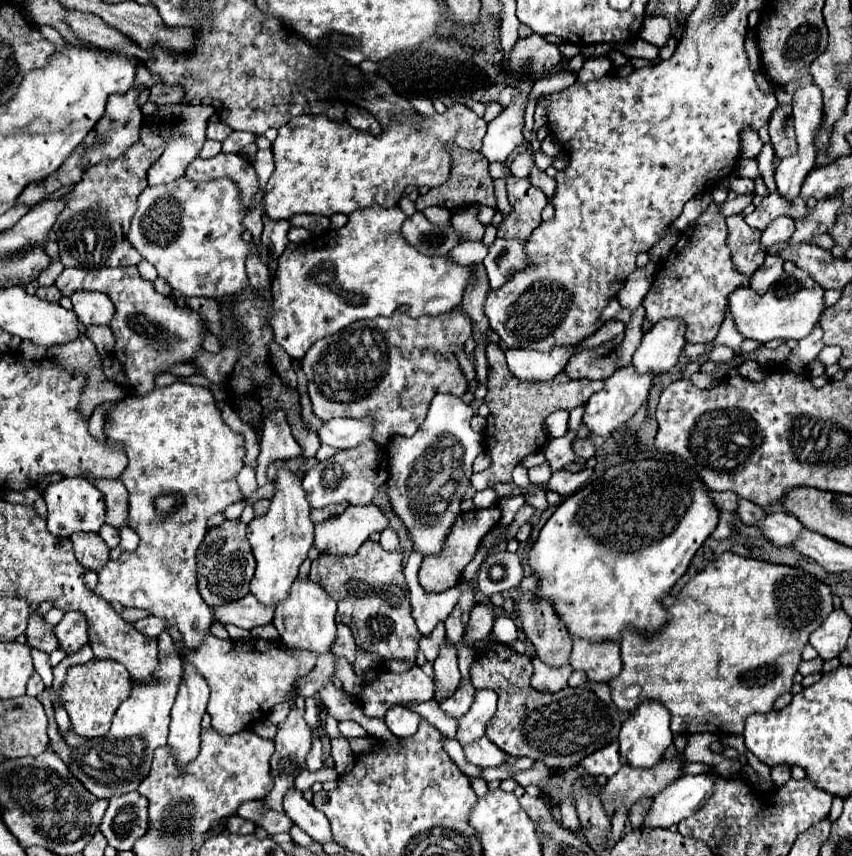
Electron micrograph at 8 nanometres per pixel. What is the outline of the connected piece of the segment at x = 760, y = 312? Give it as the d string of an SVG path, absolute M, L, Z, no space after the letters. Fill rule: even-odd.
M796 267L794 273L780 277L780 281L776 281L776 285L772 285L772 291L768 291L766 295L758 295L752 287L736 289L736 293L728 297L728 309L732 313L738 333L744 339L754 339L758 343L768 343L772 339L798 341L806 337L820 321L826 309L822 295L824 289L820 289L820 285L816 285L816 281L808 277L808 273ZM770 295L772 295L772 305L770 305Z

